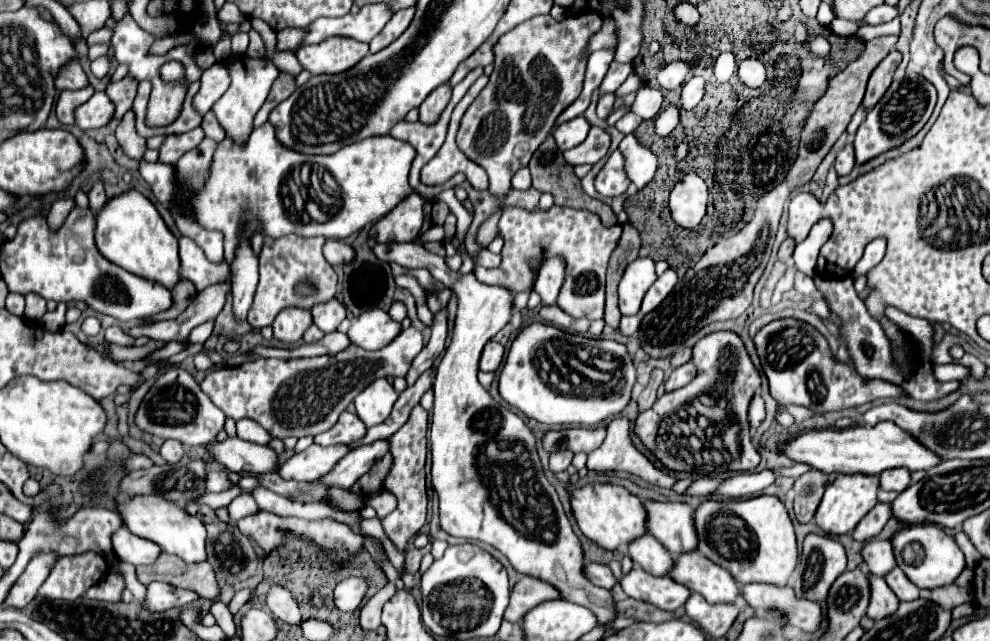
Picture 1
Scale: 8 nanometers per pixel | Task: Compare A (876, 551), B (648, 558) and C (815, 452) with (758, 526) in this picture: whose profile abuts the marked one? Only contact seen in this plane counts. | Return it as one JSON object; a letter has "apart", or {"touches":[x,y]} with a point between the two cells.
{"A":"apart","B":"apart","C":"apart"}

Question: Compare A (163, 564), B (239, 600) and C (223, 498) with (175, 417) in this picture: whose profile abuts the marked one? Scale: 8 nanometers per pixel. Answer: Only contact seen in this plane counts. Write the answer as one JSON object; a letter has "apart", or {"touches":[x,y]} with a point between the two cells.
{"A":"apart","B":"apart","C":"apart"}

